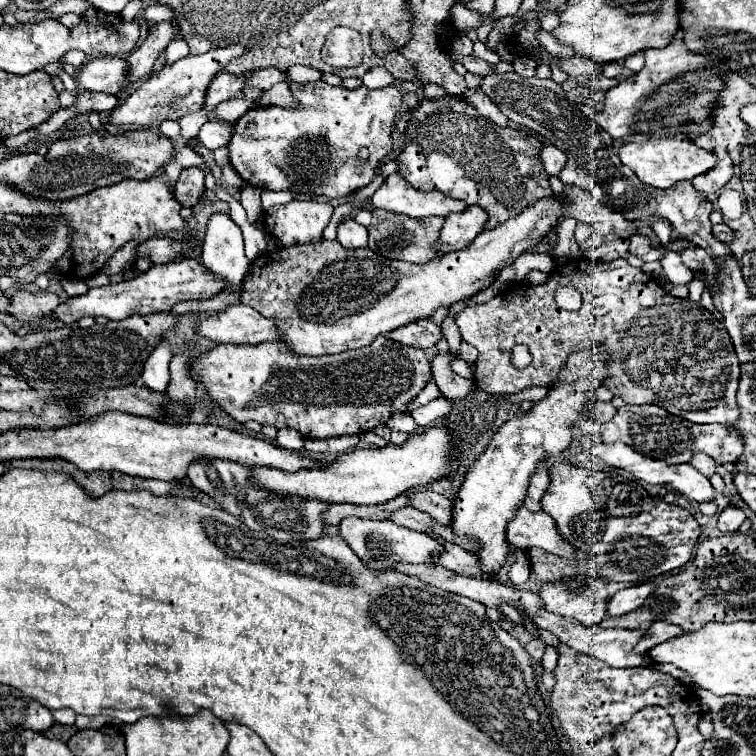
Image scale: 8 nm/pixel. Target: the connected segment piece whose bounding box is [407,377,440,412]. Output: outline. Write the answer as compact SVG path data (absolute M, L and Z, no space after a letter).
M433 377L430 378L428 384L425 388L419 393L419 395L408 405L407 412L413 411L421 407L422 405L427 404L428 402L438 398L440 395L439 389L435 384Z

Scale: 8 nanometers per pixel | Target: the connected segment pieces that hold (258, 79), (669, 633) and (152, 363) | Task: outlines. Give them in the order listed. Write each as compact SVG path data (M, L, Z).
M270 67L270 69L258 69L250 77L246 77L246 87L258 87L258 89L266 91L274 83L284 81L284 77L286 77L286 73L284 71L278 71L274 67Z
M656 621L656 625L652 625L646 631L646 635L636 643L636 651L648 651L648 647L654 647L670 637L676 637L676 635L682 635L682 629L678 625Z
M160 339L156 349L152 351L152 355L148 357L148 361L144 365L146 371L142 373L142 379L144 379L144 383L146 383L146 387L150 391L156 391L156 393L164 393L166 391L166 385L170 381L168 363L170 363L172 357L174 357L174 353L172 353L170 341Z

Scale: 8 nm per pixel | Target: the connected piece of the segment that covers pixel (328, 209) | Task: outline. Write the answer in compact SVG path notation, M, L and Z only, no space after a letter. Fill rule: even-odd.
M292 201L288 205L270 207L264 215L264 227L282 241L282 247L316 243L322 239L322 231L330 223L332 213L334 207L328 201Z

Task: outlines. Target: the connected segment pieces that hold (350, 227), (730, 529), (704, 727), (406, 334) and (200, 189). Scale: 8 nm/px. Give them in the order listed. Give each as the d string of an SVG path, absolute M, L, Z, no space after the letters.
M346 217L338 223L338 241L346 247L346 249L358 249L358 247L366 247L368 245L368 231L364 225L356 223L354 219Z
M728 505L718 517L718 529L724 533L736 533L738 527L744 523L744 519L746 519L746 515L742 509Z
M702 706L702 715L698 724L698 729L703 735L705 740L710 739L713 733L713 724L710 718L709 709L706 706Z
M426 317L426 319L418 319L390 331L388 337L400 345L428 349L428 347L434 347L442 339L442 329L430 317Z
M198 167L182 169L178 183L174 185L174 197L182 207L194 207L200 203L210 203L206 199L204 171Z

